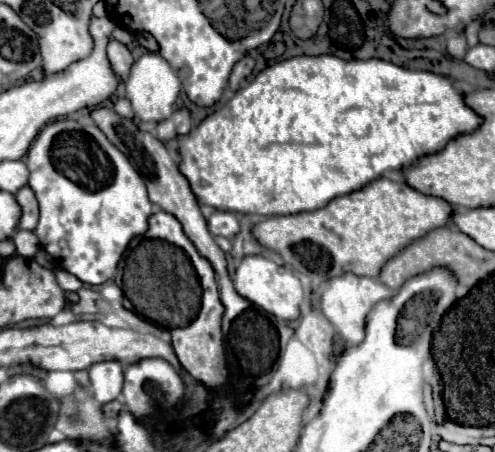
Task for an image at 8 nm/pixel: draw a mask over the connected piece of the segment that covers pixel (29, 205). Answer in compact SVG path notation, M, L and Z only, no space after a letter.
M22 186L18 192L16 192L16 200L18 204L22 206L22 220L20 220L20 228L22 230L34 230L36 224L38 224L38 200L32 192L30 186Z

